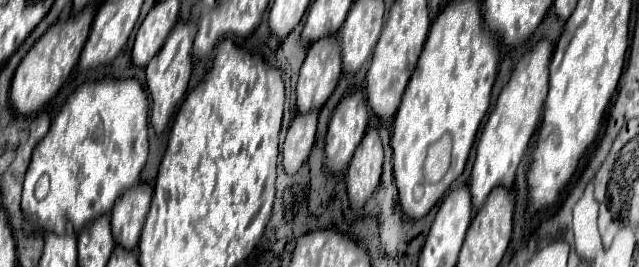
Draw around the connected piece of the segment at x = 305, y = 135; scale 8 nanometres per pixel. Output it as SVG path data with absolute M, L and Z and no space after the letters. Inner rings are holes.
M317 109L309 113L299 113L293 117L291 127L285 137L283 145L283 167L287 175L297 173L297 169L305 163L309 157L309 151L315 141L315 131L317 131Z

